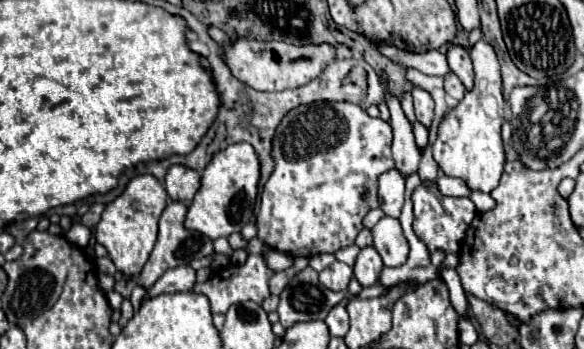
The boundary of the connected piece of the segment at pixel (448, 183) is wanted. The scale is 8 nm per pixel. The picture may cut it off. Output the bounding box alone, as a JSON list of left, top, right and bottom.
[437,175,471,197]

